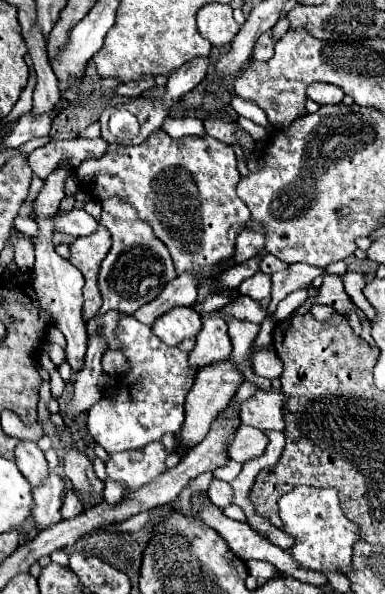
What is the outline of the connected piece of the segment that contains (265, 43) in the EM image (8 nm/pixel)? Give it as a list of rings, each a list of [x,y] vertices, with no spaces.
[[[265,32],[259,36],[251,62],[267,62],[273,56],[273,40],[271,40],[271,32]]]

